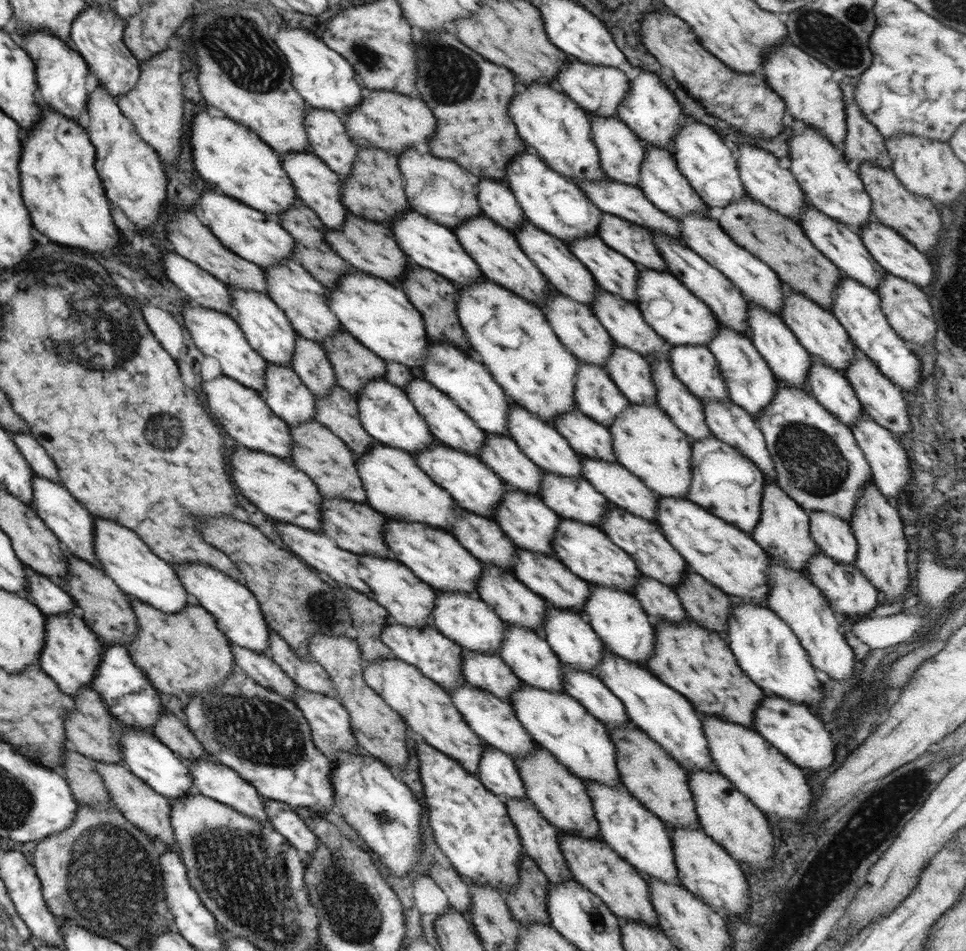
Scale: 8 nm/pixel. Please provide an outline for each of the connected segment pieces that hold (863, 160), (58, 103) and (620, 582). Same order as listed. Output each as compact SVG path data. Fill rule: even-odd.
M844 77L840 88L845 100L847 133L842 152L849 167L859 172L860 164L874 164L890 169L892 160L886 148L883 134L861 113L855 103L854 91L858 77Z
M10 20L10 23L4 29L36 61L37 81L41 89L39 98L43 104L75 121L80 120L80 114L82 114L83 110L88 110L90 99L90 93L86 90L88 62L85 57L76 49L70 48L65 41L53 35L50 31L30 31L27 35L26 33L17 33L13 26L14 20Z
M561 518L554 535L554 550L576 576L592 585L612 588L634 594L637 578L642 575L634 559L619 546L616 546L607 534L600 529L577 520Z

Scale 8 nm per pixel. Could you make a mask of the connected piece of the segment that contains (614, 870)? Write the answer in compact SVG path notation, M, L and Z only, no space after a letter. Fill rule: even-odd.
M559 833L560 850L568 864L574 881L578 882L591 893L598 895L602 903L618 918L619 921L646 923L648 926L658 927L658 916L654 911L649 893L649 885L634 866L622 860L618 853L608 844L600 840L586 840L586 838Z

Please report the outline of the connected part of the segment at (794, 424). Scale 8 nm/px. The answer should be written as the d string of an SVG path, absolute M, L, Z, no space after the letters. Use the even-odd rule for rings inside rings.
M778 381L778 390L770 408L766 408L755 418L758 429L764 435L764 441L777 474L777 483L782 490L798 503L804 511L824 511L838 515L848 521L853 516L854 508L864 492L863 488L873 480L872 471L862 449L856 444L854 433L849 426L820 405L813 397L806 396L806 392L792 388L790 384Z

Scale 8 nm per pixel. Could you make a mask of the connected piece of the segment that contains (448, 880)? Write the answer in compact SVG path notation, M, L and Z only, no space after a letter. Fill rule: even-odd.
M434 863L430 868L430 878L446 893L449 904L456 912L470 918L470 904L472 899L469 887L465 885L464 878L458 875L453 868L444 868L441 864Z

